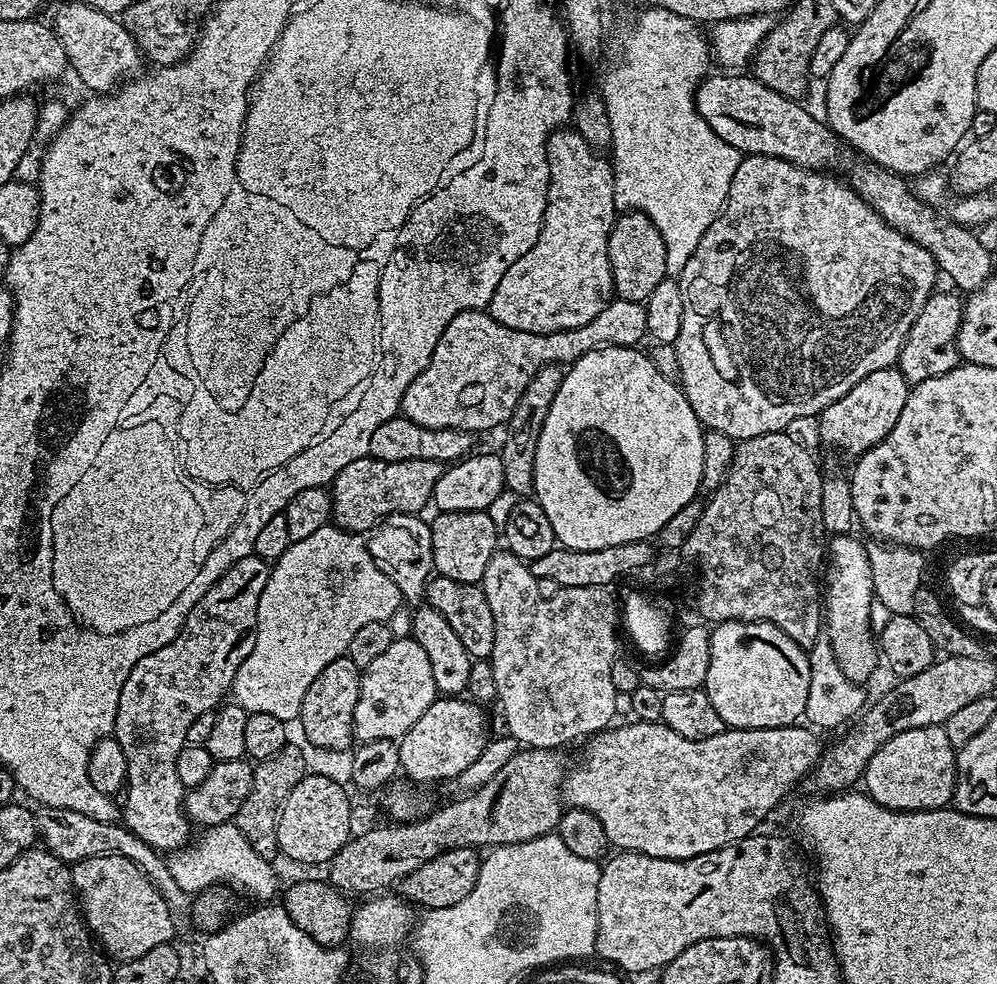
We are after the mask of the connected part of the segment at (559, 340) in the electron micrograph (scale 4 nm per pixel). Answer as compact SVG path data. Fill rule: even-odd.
M619 298L612 299L606 306L606 310L602 310L598 318L586 322L586 326L578 326L565 332L546 332L542 336L533 332L510 330L510 326L502 326L502 322L488 315L487 311L469 310L458 314L450 322L450 326L442 330L442 338L438 338L438 346L434 346L434 354L426 370L422 370L422 374L418 374L418 378L414 378L410 386L406 386L406 394L400 403L400 412L410 422L434 430L453 428L473 434L488 432L499 424L507 425L508 419L514 414L514 406L518 398L522 398L534 374L538 374L542 366L547 364L570 366L592 348L635 347L641 343L642 338L645 339L647 330L643 303Z

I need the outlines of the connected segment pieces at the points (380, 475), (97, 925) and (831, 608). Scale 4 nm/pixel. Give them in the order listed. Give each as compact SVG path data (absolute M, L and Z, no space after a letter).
M366 455L358 458L358 462L350 462L339 474L332 479L330 491L332 493L332 520L335 527L342 528L353 534L368 534L388 515L402 513L423 513L424 507L432 504L434 486L438 482L442 471L441 461L411 460L410 462L382 462L373 456Z
M98 855L73 865L72 885L85 923L103 951L115 961L141 957L155 946L173 941L175 919L140 868L120 855Z
M844 533L829 539L822 584L822 608L826 635L841 670L848 679L862 684L871 674L876 660L878 662L878 648L874 629L869 622L874 595L867 547L854 537L855 535Z

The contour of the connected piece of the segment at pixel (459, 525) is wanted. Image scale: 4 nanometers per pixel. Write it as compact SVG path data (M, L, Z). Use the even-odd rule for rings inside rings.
M487 511L482 512L442 512L433 515L430 520L433 546L433 569L446 578L454 578L454 582L480 584L486 574L486 565L492 555L498 551L498 529L488 517Z

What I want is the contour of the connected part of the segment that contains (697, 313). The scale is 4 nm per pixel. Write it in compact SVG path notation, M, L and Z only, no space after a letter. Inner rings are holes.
M745 155L738 170L734 170L734 182L730 182L728 203L721 210L719 218L710 226L710 230L702 234L698 250L690 254L690 262L686 262L678 278L684 295L682 330L678 330L675 343L680 371L678 383L705 429L721 432L731 440L739 442L758 438L758 434L791 429L791 424L803 416L819 417L820 413L826 410L826 406L830 406L830 402L838 402L842 394L846 394L851 388L858 386L858 382L874 374L874 370L886 370L899 361L902 346L910 334L910 326L914 326L918 314L922 314L937 287L936 257L918 246L918 242L891 228L845 181L843 184L828 175L832 174L824 170L803 168L782 158Z

